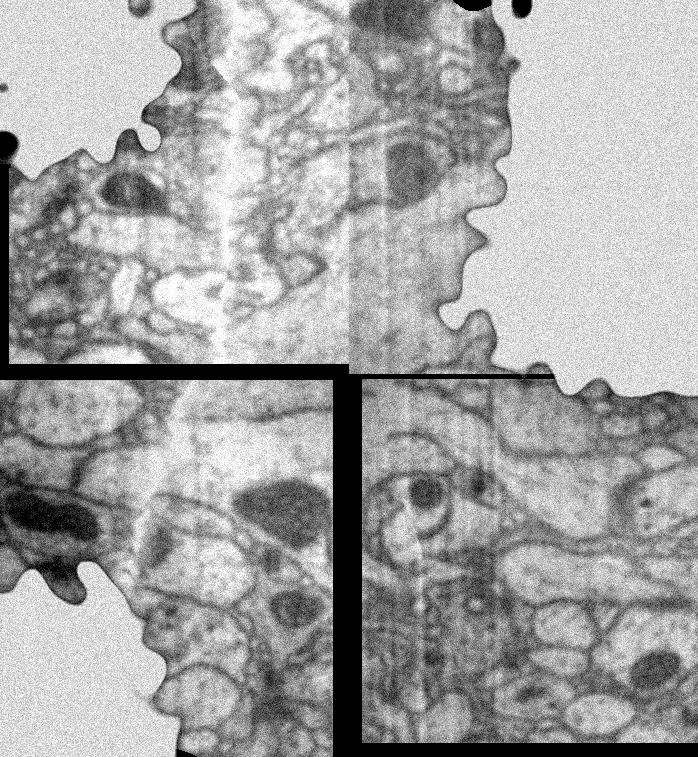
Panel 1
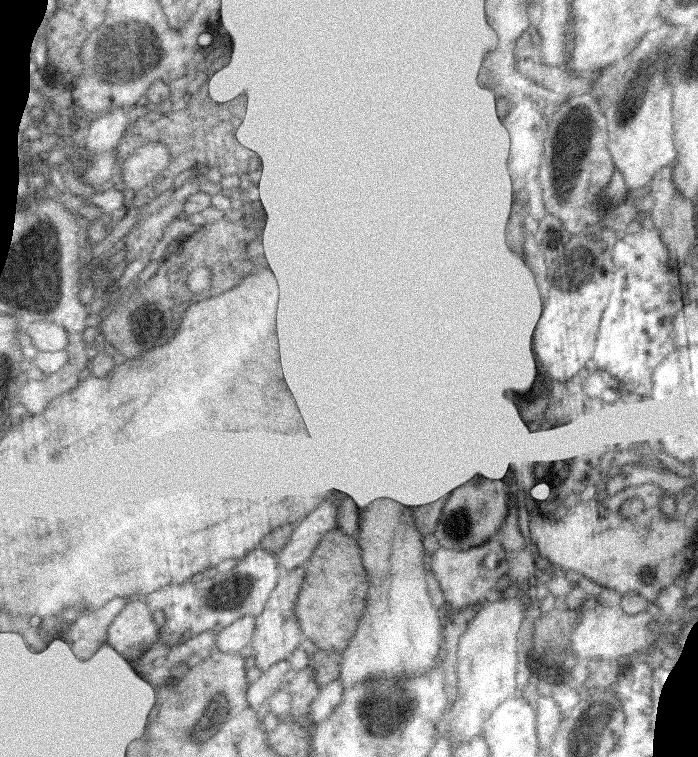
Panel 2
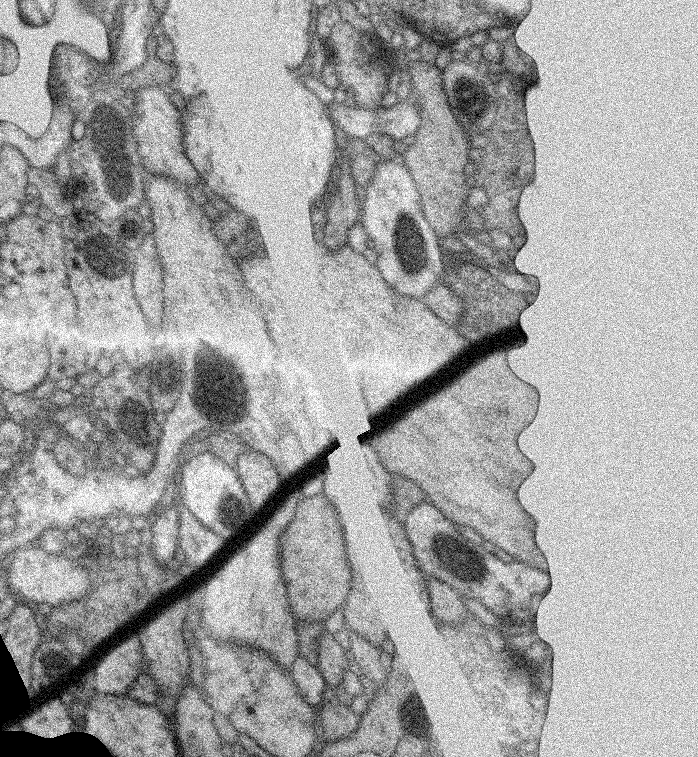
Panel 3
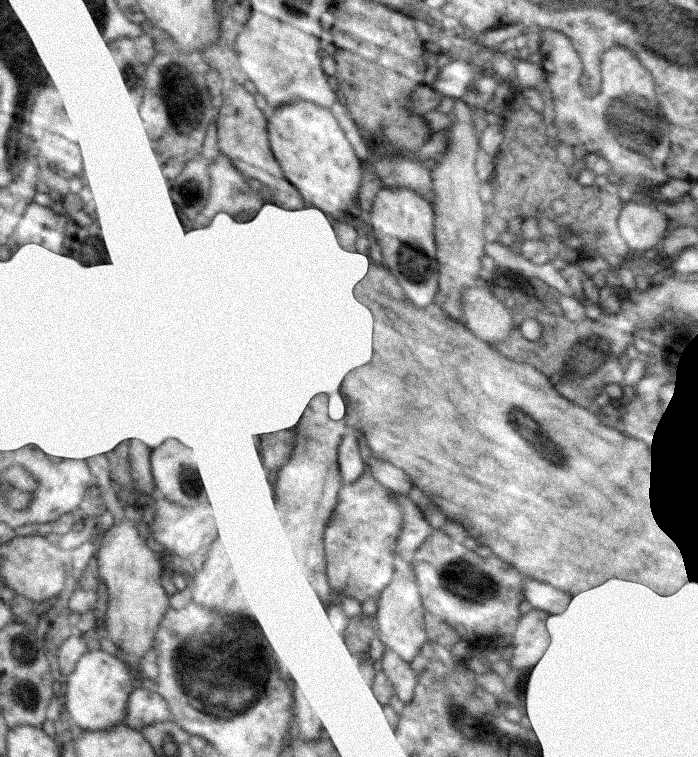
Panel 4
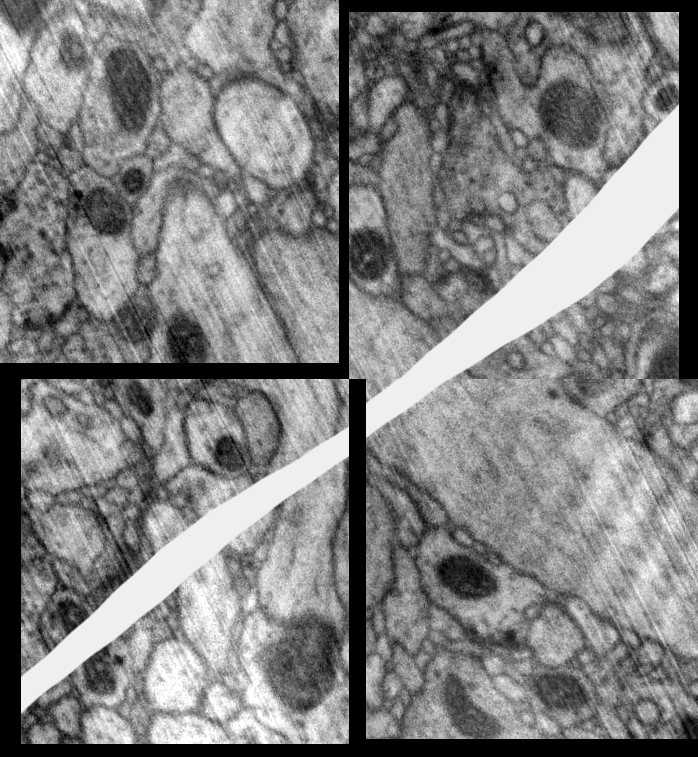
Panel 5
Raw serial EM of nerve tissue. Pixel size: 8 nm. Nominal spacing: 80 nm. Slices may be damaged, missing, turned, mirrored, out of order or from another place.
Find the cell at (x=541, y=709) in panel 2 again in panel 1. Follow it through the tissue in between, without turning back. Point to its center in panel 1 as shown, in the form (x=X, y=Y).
(x=564, y=660)

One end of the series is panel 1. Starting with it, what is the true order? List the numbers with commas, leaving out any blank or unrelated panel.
1, 3, 2, 5, 4

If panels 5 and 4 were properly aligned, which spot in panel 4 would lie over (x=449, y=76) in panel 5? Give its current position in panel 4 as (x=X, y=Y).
(x=508, y=75)

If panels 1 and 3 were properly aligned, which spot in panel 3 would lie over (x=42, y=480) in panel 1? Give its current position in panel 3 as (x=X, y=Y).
(x=142, y=138)

